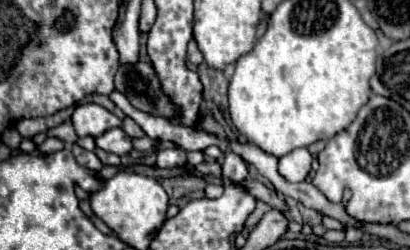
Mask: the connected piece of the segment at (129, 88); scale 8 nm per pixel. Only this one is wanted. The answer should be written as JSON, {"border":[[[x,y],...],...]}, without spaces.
{"border":[[[146,61],[120,65],[114,77],[114,89],[120,91],[134,109],[154,117],[174,119],[180,115],[176,103],[162,91],[154,67]]]}

